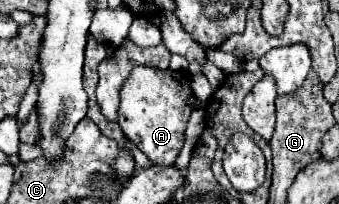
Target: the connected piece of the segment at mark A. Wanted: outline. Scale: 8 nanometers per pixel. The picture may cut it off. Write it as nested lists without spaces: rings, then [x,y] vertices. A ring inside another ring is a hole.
[[[136,66],[130,72],[130,78],[124,82],[124,88],[120,92],[122,102],[120,102],[118,124],[124,136],[128,136],[156,166],[174,164],[178,158],[178,152],[184,146],[184,130],[194,110],[194,94],[190,90],[188,80],[186,80],[186,88],[182,80],[184,76],[180,76],[178,80],[170,68],[154,70],[150,66]],[[132,76],[140,76],[140,78],[132,78]]]

